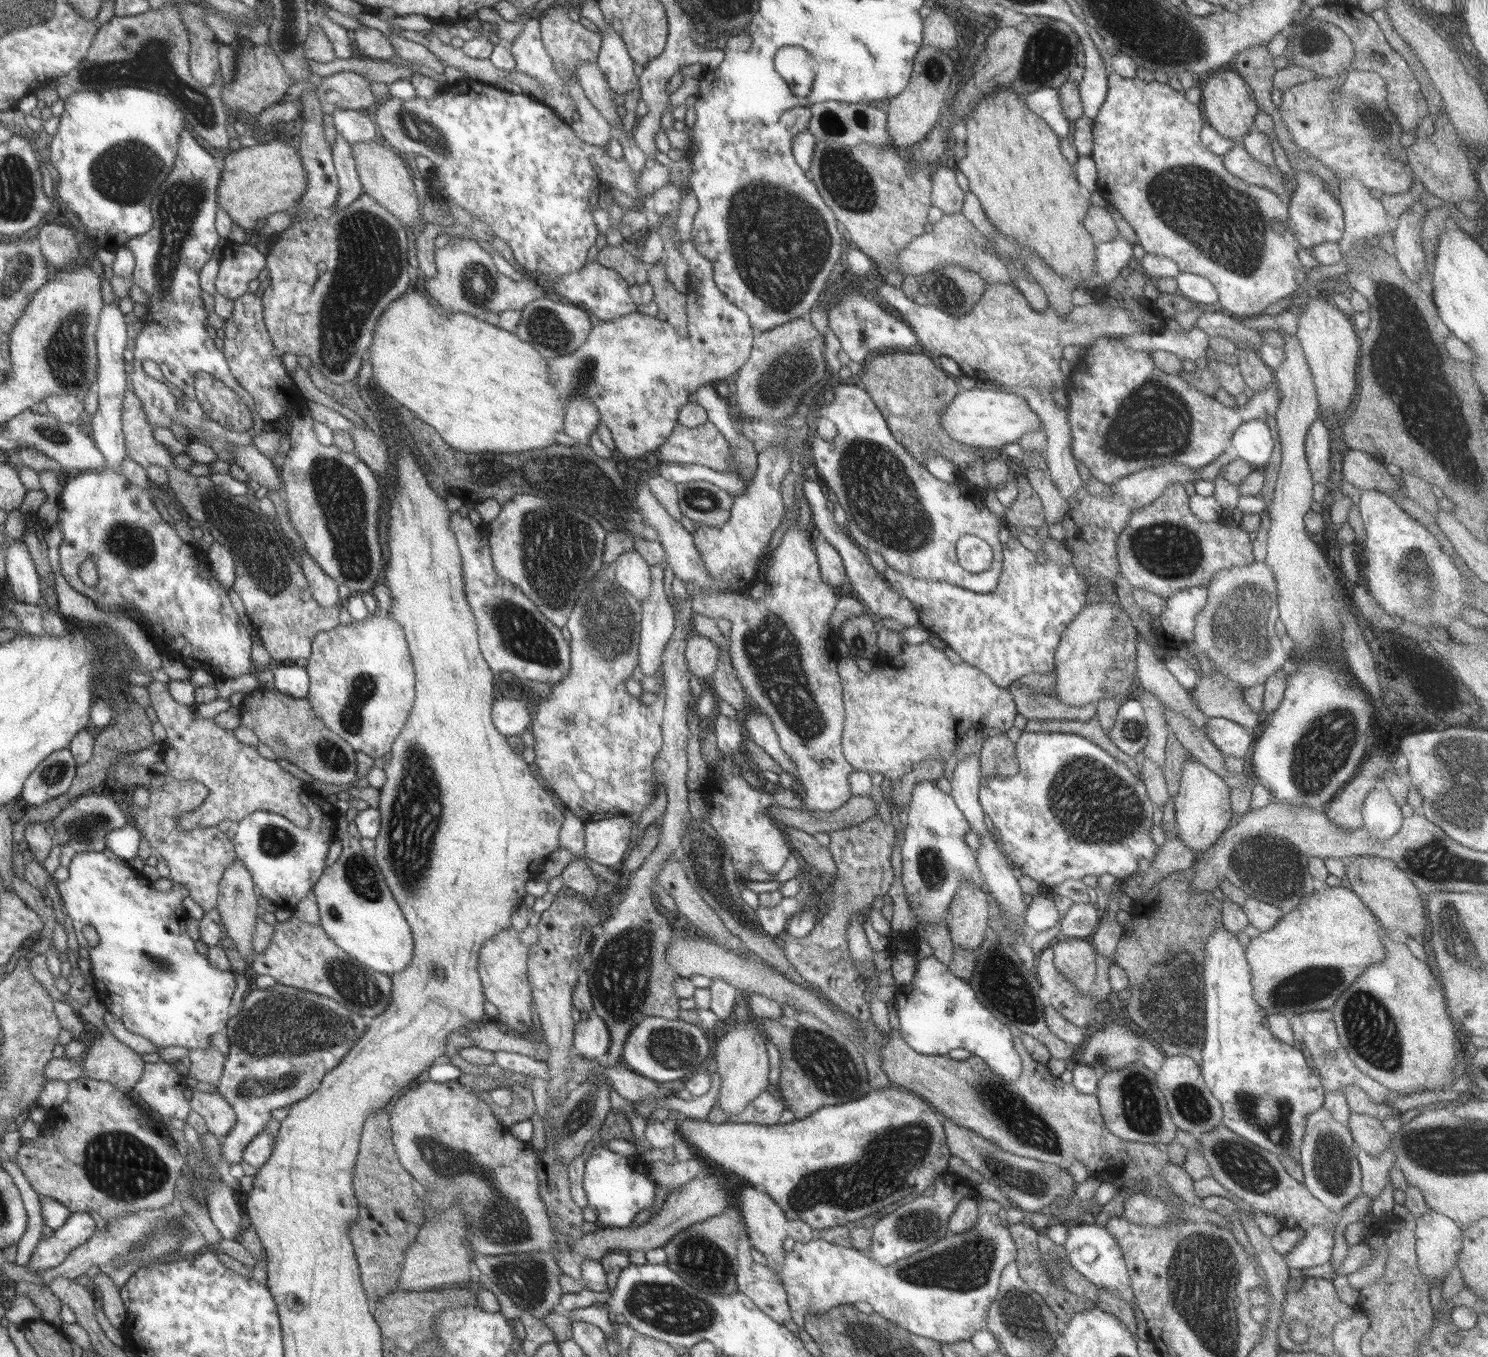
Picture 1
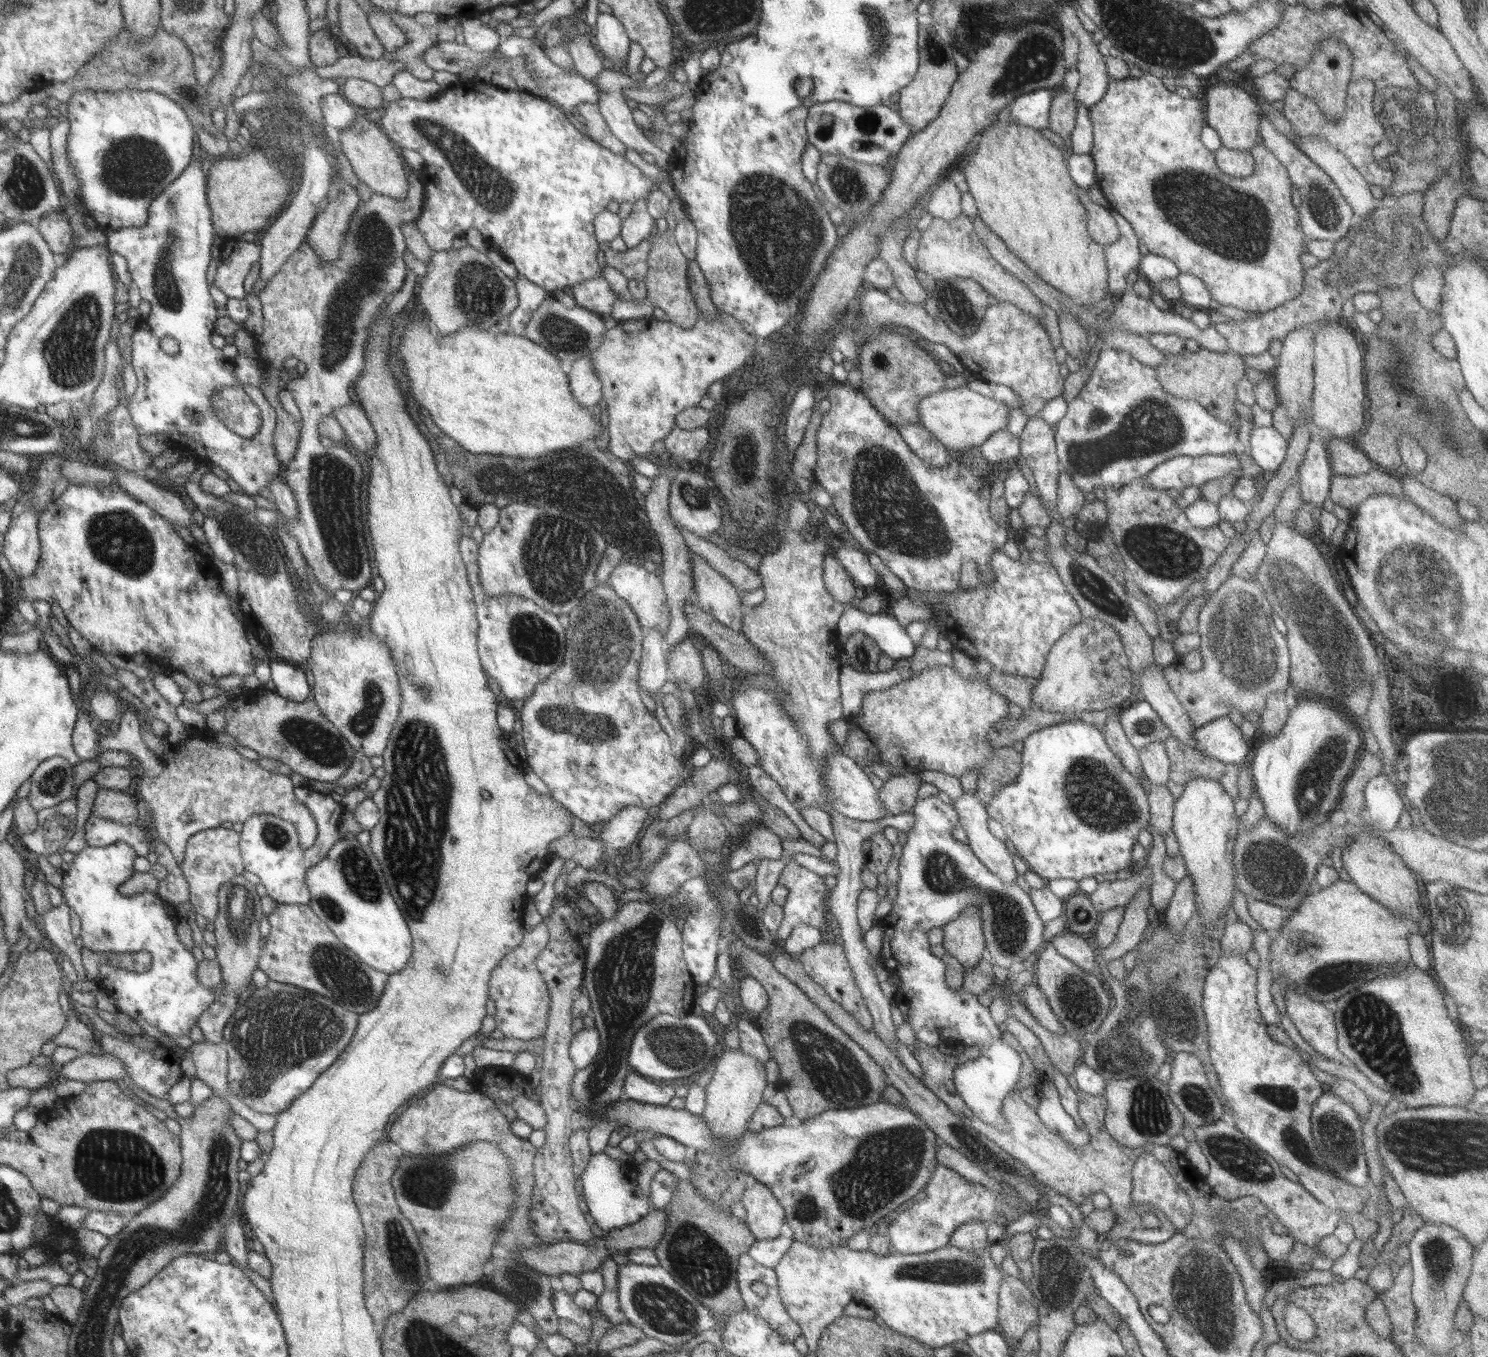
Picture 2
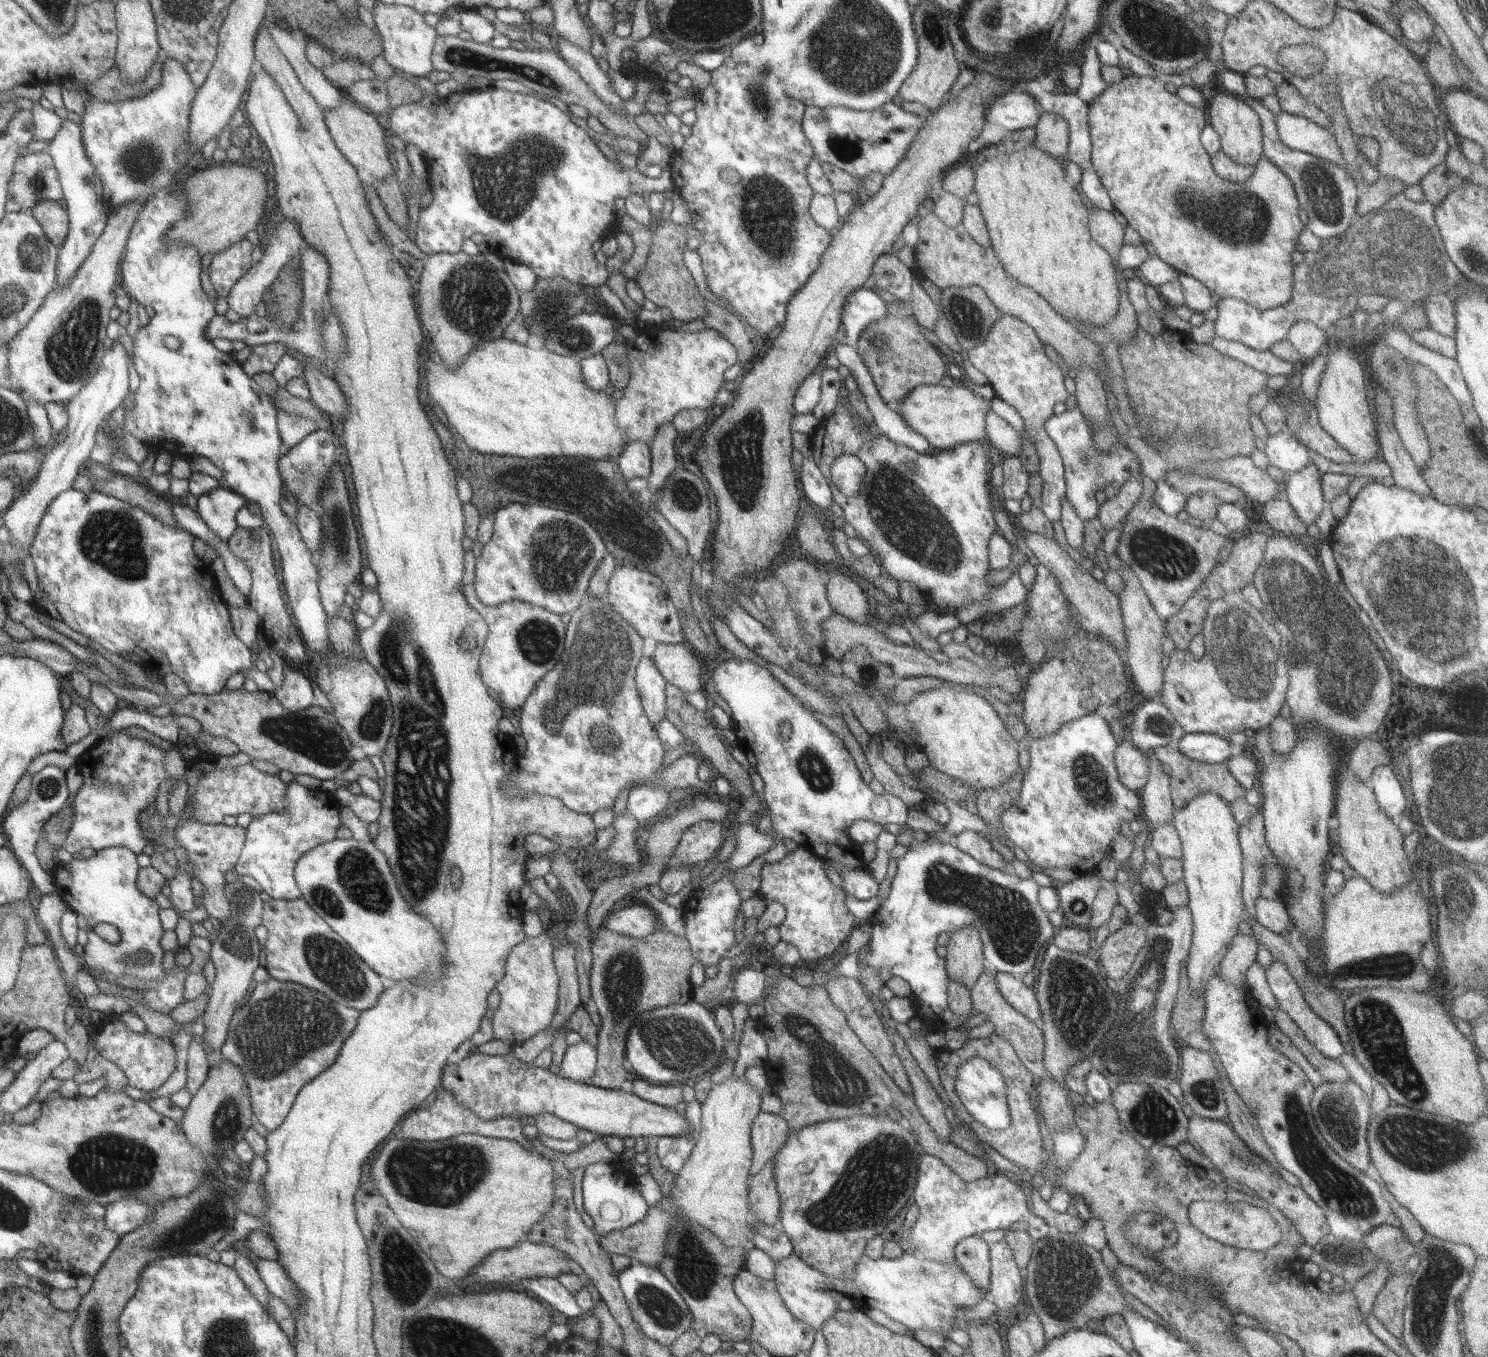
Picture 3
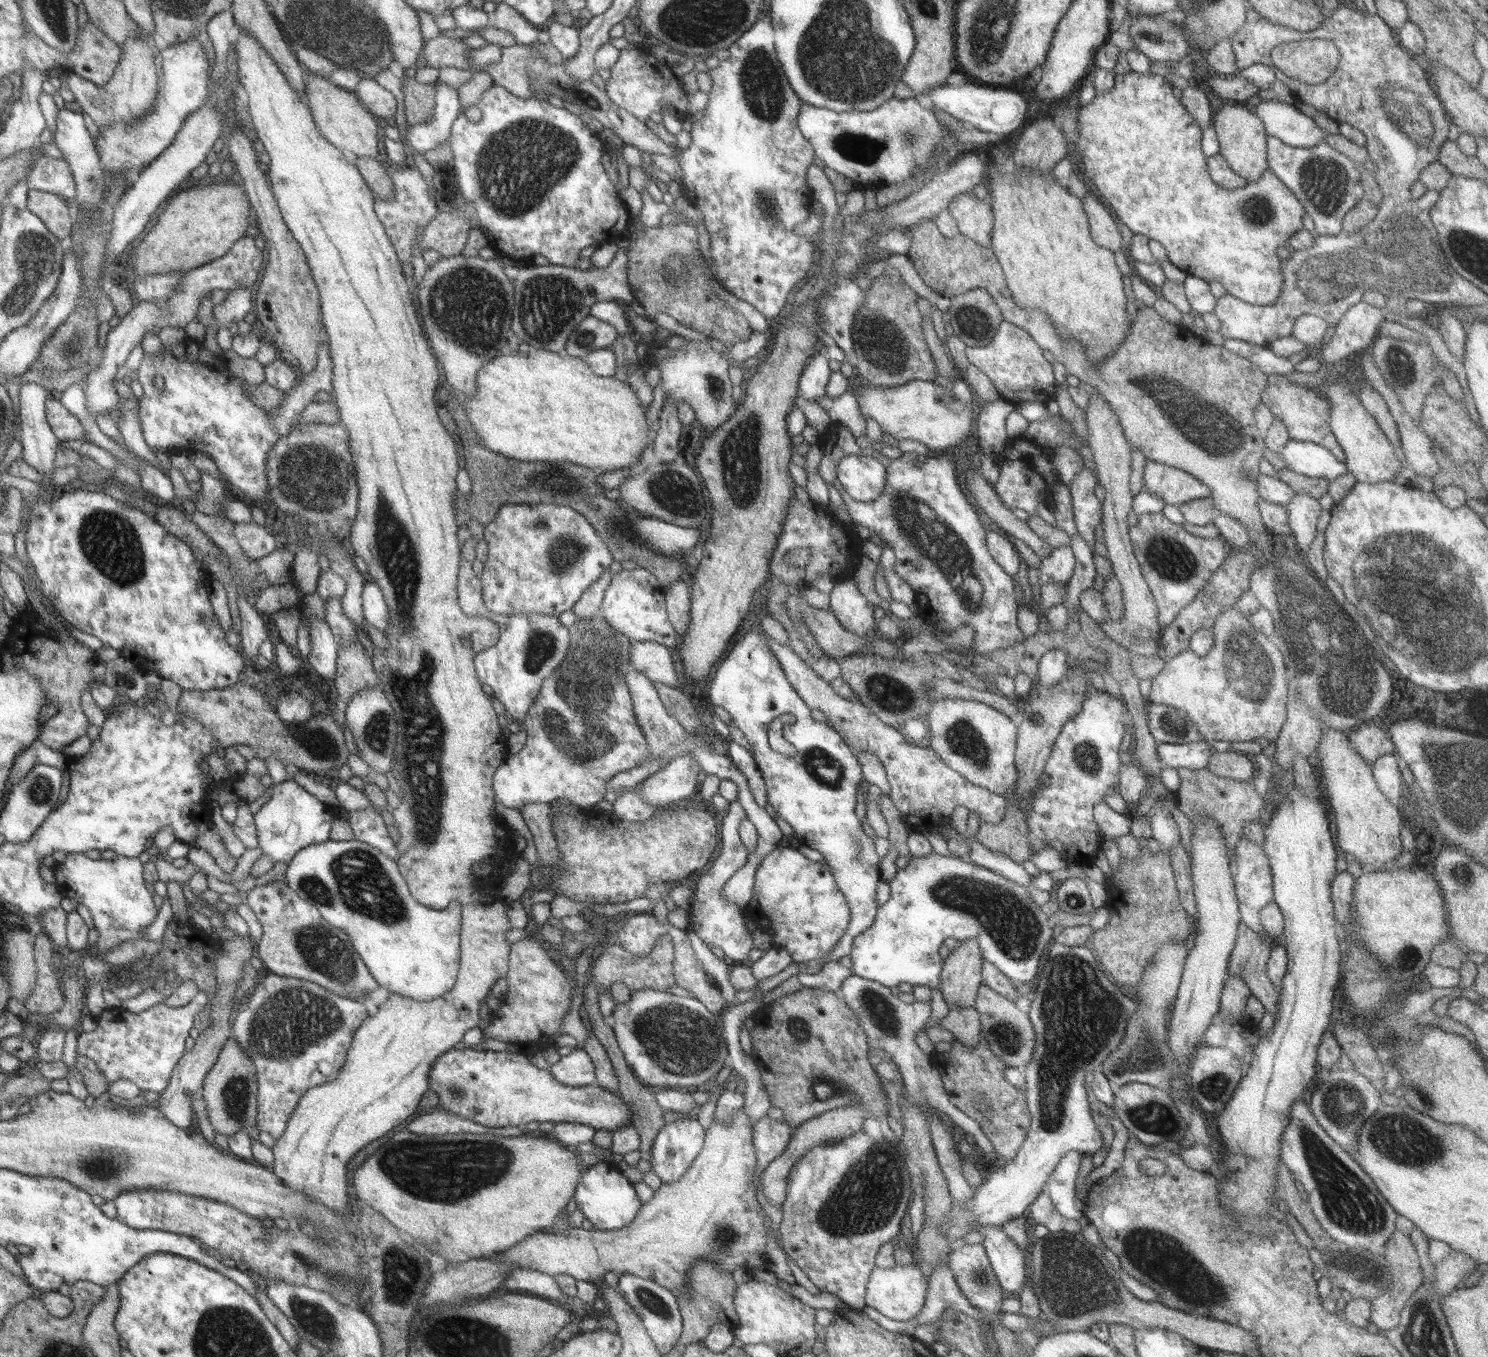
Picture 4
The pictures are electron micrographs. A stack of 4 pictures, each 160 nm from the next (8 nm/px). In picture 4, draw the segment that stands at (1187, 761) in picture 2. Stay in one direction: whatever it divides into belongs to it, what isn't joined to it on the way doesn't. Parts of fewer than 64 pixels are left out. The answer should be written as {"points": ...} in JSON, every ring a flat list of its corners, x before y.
{"points":[[1207,768,1176,769,1181,774,1181,785,1174,791,1174,800,1180,811,1191,820,1196,819,1196,816,1210,815,1210,819,1216,820,1216,823,1222,827,1220,831,1226,839,1226,847,1234,853,1246,825,1254,823,1254,820,1260,820,1266,809,1266,802,1263,797,1258,796,1253,778,1239,781,1216,776]]}

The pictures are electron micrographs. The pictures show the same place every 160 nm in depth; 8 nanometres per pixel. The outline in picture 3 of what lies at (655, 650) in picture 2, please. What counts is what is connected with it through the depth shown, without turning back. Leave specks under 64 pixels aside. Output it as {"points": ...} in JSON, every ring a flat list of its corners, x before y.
{"points":[[650,656,640,660,639,670,635,673,644,712,648,720,656,725,666,717,666,686,669,681,660,674]]}

